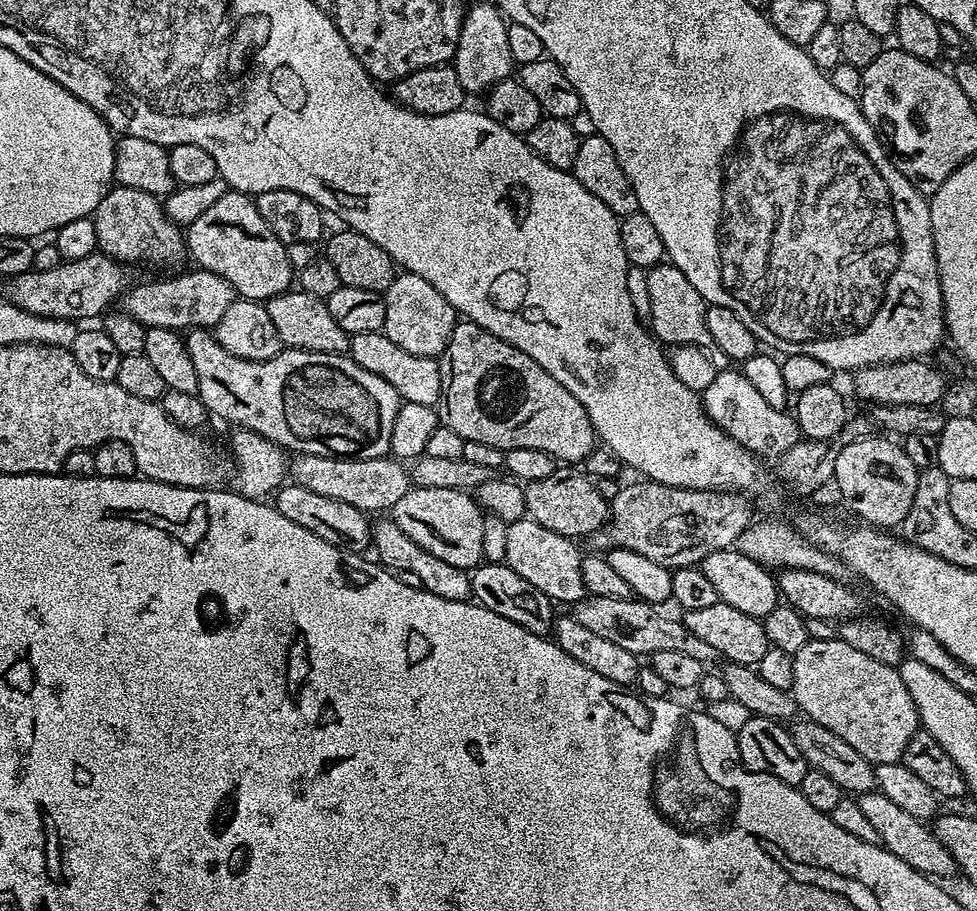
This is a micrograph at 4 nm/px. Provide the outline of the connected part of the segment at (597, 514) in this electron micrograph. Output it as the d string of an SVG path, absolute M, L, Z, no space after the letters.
M557 466L554 474L524 484L523 489L527 519L546 526L546 530L554 530L554 534L587 538L610 519L610 501L602 498L596 480L579 467Z

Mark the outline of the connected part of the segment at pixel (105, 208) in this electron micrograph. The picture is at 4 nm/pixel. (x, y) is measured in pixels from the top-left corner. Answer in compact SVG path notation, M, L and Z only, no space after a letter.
M113 186L102 198L94 213L94 230L98 230L98 249L111 260L131 264L176 264L186 256L186 236L181 225L164 213L161 197Z

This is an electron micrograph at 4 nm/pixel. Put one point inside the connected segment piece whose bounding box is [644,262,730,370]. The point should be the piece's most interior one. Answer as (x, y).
(678, 313)

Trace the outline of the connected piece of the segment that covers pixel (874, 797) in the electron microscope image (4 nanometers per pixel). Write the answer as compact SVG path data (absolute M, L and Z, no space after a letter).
M878 790L859 793L858 799L862 806L866 818L870 818L870 823L874 825L874 830L878 834L880 844L893 852L906 866L918 870L922 875L929 878L955 877L958 867L954 860L954 854L938 842L935 831L925 821L913 818L907 810L901 810L886 794Z

